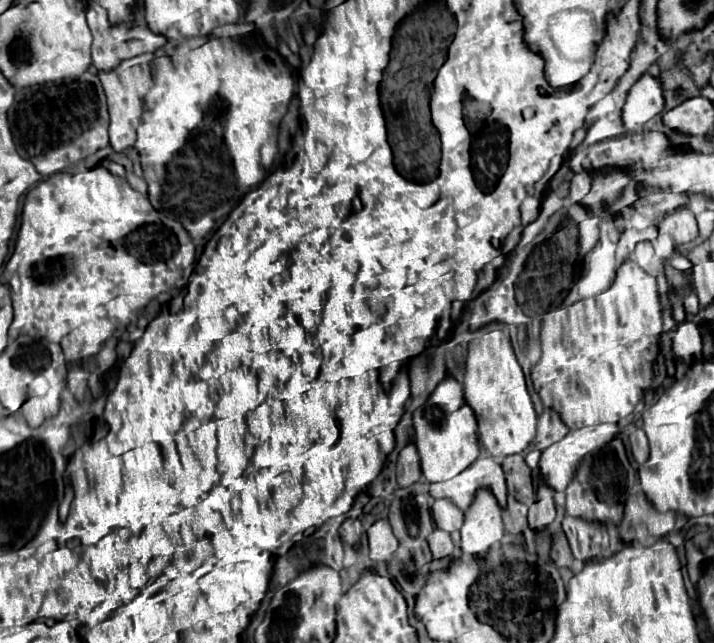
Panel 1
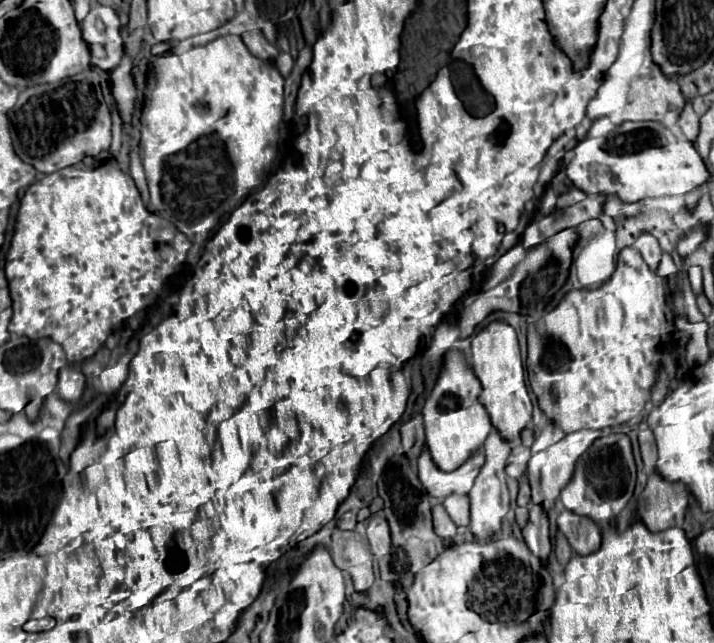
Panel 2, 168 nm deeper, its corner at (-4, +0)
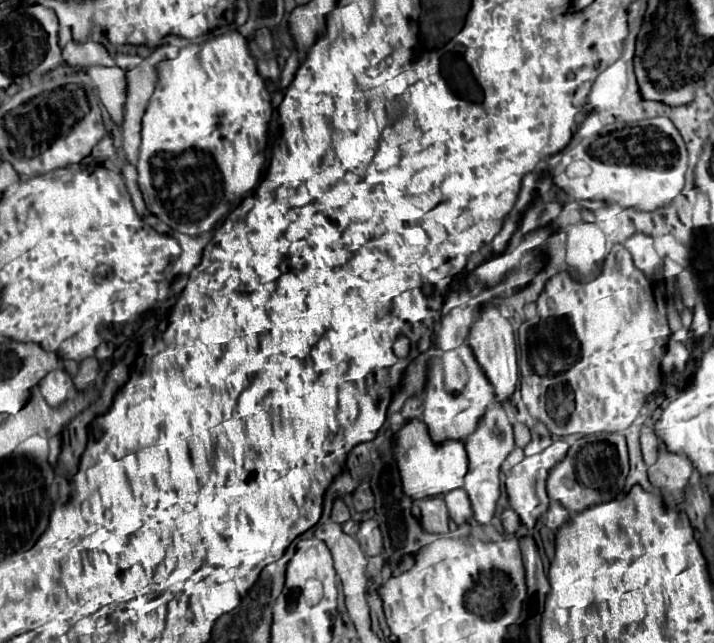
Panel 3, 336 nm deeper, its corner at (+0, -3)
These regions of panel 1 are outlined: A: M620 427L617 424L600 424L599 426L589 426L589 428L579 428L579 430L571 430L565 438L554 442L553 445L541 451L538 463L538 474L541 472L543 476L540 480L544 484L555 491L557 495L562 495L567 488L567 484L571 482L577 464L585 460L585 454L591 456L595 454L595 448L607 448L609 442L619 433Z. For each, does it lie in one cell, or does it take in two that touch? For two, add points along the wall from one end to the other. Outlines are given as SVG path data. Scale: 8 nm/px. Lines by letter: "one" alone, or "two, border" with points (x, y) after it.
A: one

